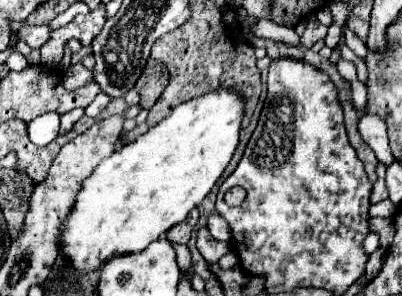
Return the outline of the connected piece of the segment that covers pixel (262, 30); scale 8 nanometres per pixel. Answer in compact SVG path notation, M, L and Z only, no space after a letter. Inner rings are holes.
M260 19L252 27L252 33L257 37L272 39L286 45L301 46L300 36L295 32L294 28L279 25L271 19Z

